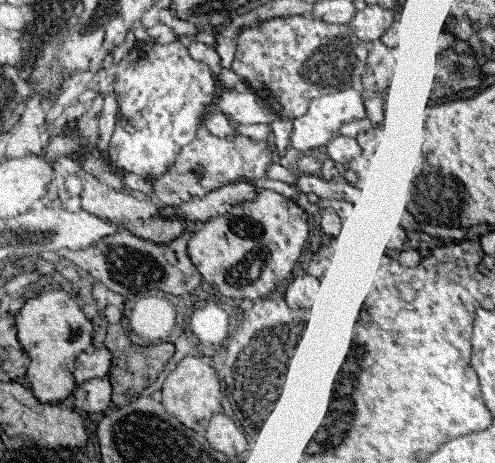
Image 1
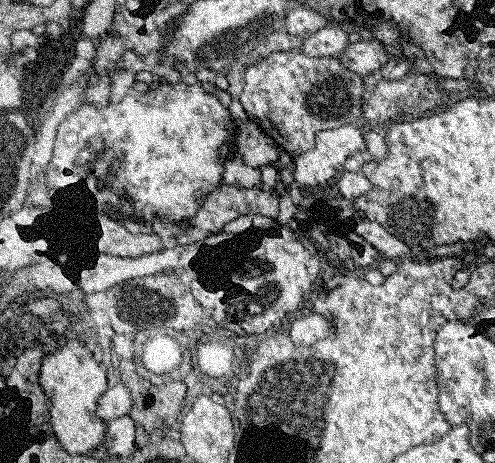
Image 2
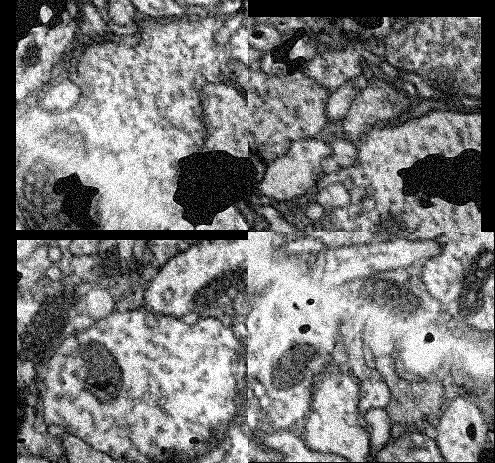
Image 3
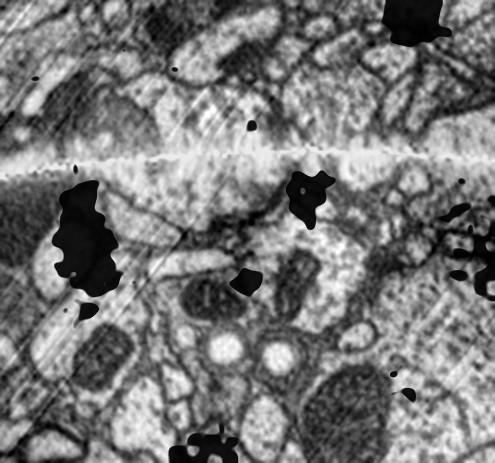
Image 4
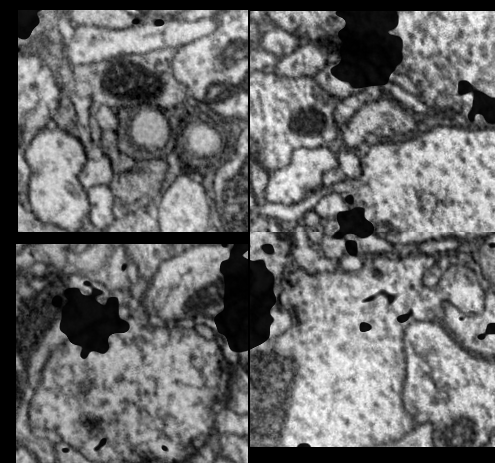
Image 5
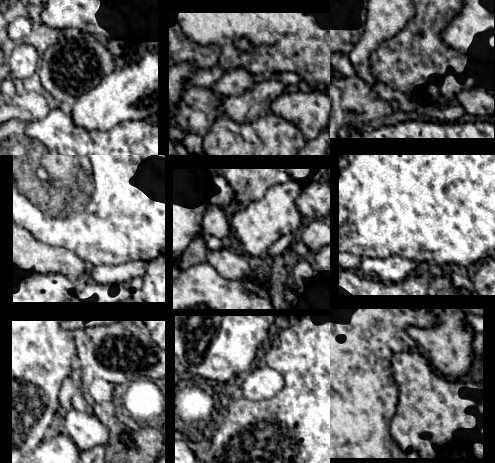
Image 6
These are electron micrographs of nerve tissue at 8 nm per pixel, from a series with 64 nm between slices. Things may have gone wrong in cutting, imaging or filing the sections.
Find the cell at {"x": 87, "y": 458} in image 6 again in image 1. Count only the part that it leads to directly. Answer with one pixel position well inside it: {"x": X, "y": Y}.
{"x": 93, "y": 397}

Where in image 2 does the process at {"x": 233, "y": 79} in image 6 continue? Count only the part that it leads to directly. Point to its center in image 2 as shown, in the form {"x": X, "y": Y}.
{"x": 303, "y": 21}

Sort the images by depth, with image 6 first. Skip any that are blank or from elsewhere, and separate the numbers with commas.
6, 4, 3, 5, 2, 1

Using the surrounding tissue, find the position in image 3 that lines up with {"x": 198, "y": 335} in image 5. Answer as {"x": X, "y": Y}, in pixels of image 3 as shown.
{"x": 211, "y": 325}

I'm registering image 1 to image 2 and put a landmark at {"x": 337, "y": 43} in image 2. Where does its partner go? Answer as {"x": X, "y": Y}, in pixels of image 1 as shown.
{"x": 340, "y": 10}

